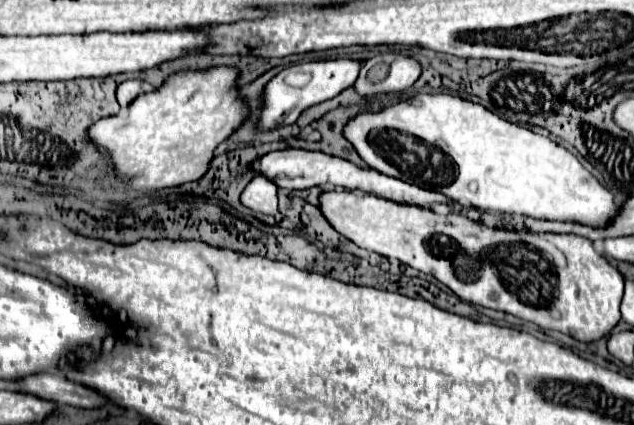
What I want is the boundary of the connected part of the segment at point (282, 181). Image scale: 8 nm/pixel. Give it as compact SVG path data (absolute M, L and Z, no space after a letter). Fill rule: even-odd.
M298 148L276 150L276 152L268 152L266 156L254 160L250 164L250 170L254 174L266 176L280 190L304 190L304 188L310 188L310 186L322 186L326 190L332 190L332 188L346 188L346 190L360 188L364 192L374 192L374 194L378 194L386 200L418 204L418 206L428 206L428 208L438 208L438 206L446 206L446 204L452 202L446 196L442 196L440 192L424 190L416 184L408 184L408 182L390 178L390 176L380 174L376 170L362 170L362 168L350 164L344 158L334 158L334 156L328 156L324 152L310 152L310 150L298 150Z

